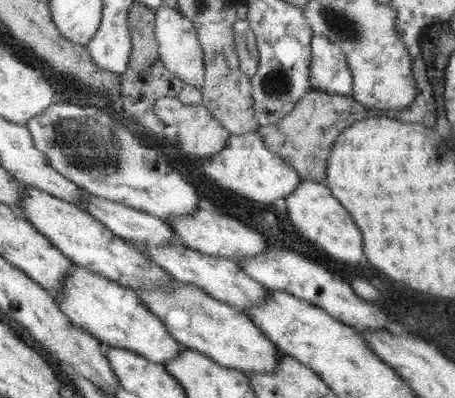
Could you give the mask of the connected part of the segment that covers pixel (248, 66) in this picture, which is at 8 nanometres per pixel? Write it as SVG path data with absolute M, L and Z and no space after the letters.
M246 19L235 20L232 29L234 51L238 58L238 68L250 79L255 74L258 64L255 37Z

